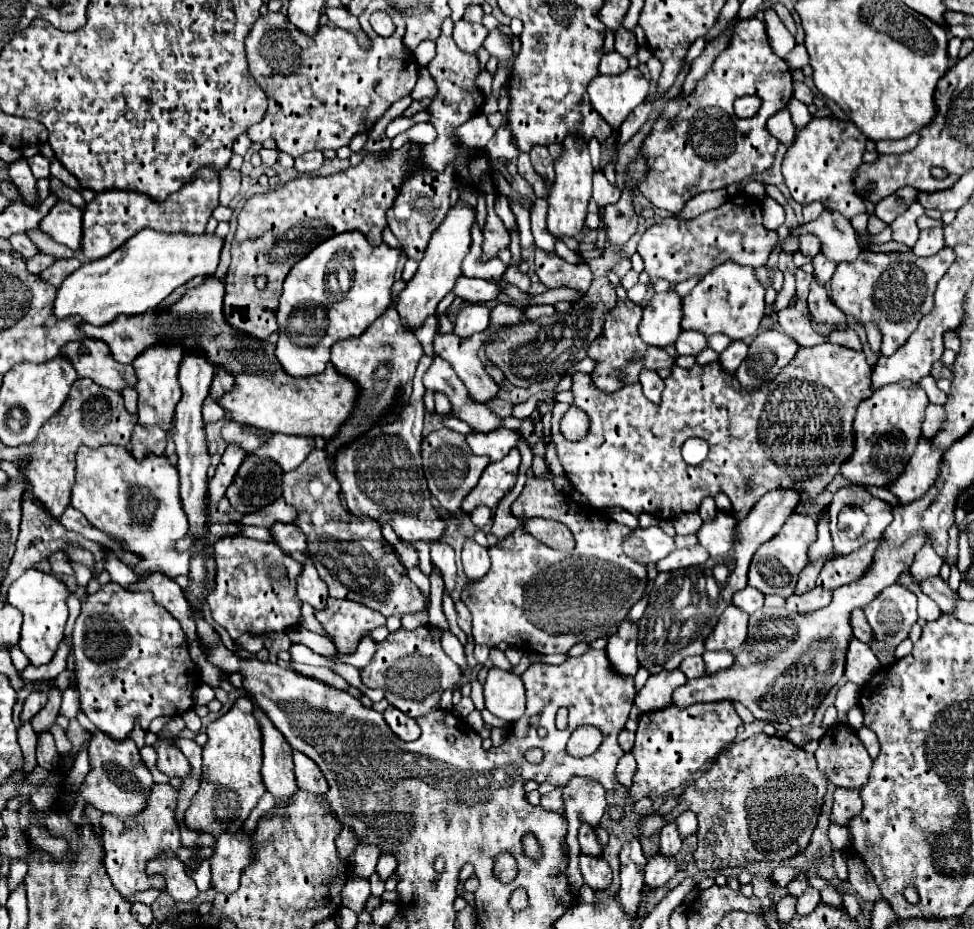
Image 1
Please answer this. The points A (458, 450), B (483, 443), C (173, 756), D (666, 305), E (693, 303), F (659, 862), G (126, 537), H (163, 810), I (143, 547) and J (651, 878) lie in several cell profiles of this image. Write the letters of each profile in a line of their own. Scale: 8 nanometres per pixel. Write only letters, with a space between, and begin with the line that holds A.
A
B
C
D
E
F J
G I
H

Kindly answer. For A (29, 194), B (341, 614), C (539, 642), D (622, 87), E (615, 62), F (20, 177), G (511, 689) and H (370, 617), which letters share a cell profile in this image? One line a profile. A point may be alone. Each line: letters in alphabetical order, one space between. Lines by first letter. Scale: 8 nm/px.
A F
B H
C
D
E
G

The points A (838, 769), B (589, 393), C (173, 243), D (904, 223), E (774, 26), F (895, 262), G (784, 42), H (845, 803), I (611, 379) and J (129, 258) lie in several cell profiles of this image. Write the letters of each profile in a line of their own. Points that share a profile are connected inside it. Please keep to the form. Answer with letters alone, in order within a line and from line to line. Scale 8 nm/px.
A
B
C J
D
E G
F
H
I

